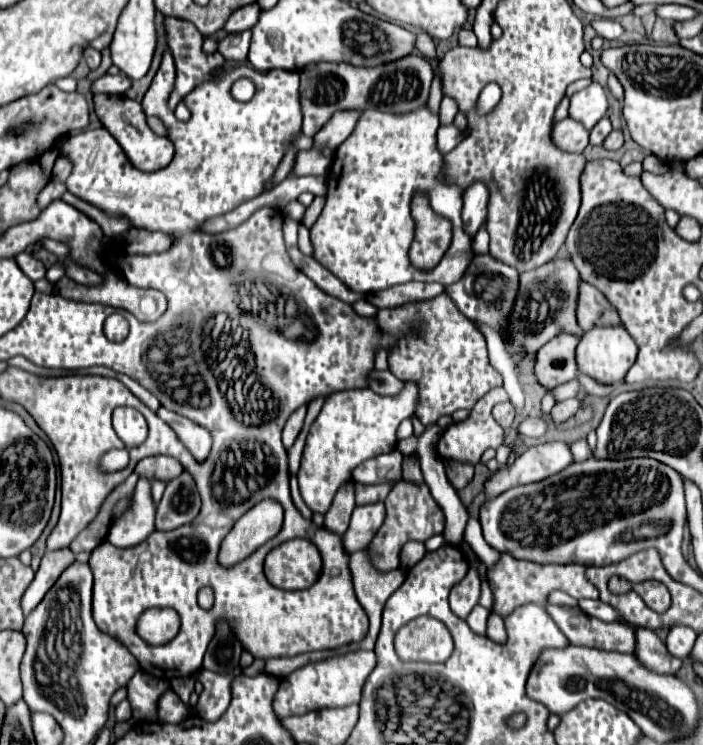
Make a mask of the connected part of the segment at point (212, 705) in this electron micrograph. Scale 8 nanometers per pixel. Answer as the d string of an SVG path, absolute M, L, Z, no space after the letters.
M241 668L233 670L227 676L219 676L209 670L199 672L199 682L203 682L203 692L197 702L197 714L203 720L215 722L215 720L219 720L219 716L223 716L223 712L227 710L229 700L231 700L231 680L237 674L241 674Z

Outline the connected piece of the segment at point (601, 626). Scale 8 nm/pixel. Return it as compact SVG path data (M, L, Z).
M547 604L545 610L571 644L613 652L633 652L635 648L635 630L623 622L609 624L599 618L587 616L579 608L555 604Z

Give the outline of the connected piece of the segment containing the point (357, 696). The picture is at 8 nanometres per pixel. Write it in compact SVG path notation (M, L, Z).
M359 650L359 652L347 652L343 656L333 656L321 662L305 664L303 668L297 668L289 676L281 678L279 688L275 692L273 710L277 716L293 716L293 714L307 714L311 710L323 710L323 708L343 708L351 704L359 704L361 700L361 688L375 668L373 652Z

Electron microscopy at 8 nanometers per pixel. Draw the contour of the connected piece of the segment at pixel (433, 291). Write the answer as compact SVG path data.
M409 282L409 284L399 284L375 294L369 294L367 300L375 306L375 308L395 308L407 302L415 302L415 300L431 300L435 296L439 296L445 288L437 282Z

